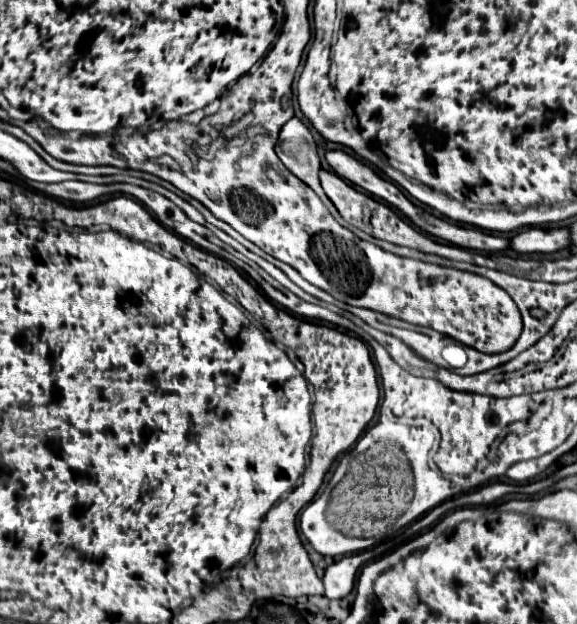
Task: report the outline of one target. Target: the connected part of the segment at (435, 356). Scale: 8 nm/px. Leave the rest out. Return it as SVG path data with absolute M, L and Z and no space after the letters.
M405 322L405 344L409 344L413 350L417 350L417 354L437 366L443 366L443 358L441 358L441 350L447 344L453 344L453 340L441 332L435 332L433 328L425 328L425 326L415 326L415 324L407 324Z

